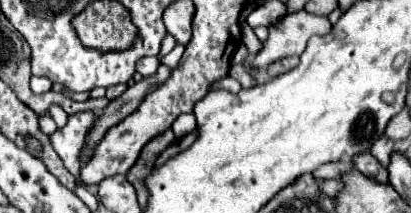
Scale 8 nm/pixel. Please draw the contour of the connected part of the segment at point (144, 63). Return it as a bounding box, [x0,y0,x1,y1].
[137,57,159,77]

